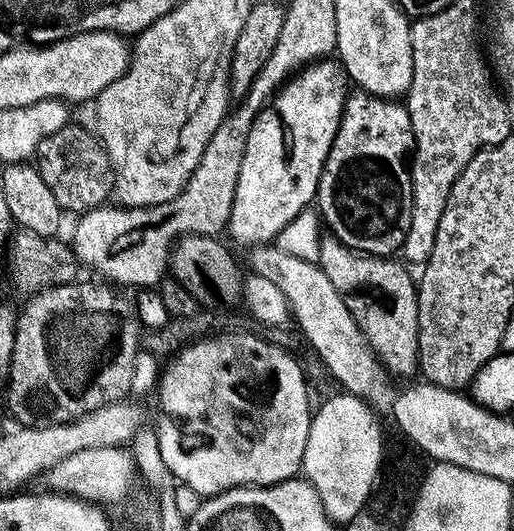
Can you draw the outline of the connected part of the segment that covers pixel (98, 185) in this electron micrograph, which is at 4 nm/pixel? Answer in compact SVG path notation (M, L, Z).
M74 125L57 129L57 133L45 137L41 145L37 145L33 156L34 166L38 168L45 185L53 193L57 205L67 213L82 213L102 207L108 202L113 191L113 172L109 157L103 144L88 131Z

